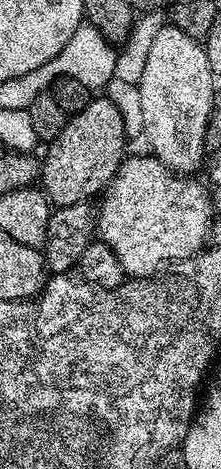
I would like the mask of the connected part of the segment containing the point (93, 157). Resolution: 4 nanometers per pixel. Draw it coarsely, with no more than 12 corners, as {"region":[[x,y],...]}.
{"region":[[91,98],[49,140],[54,207],[101,196],[127,158],[126,119]]}

